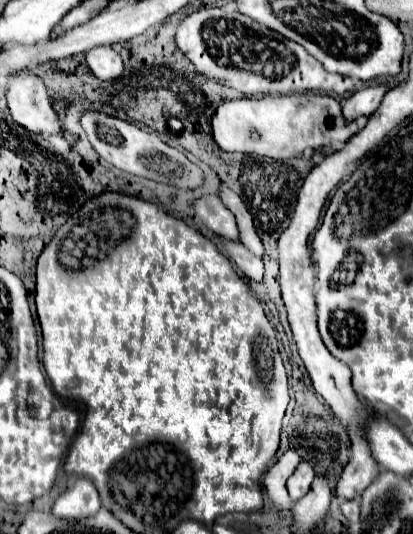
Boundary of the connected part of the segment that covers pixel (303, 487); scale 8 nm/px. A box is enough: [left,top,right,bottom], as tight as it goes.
[286,460,316,502]

